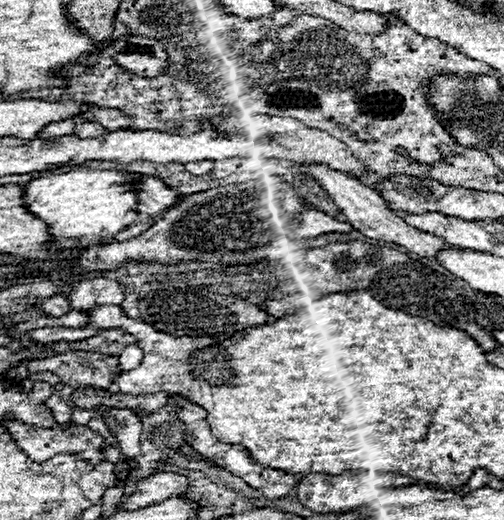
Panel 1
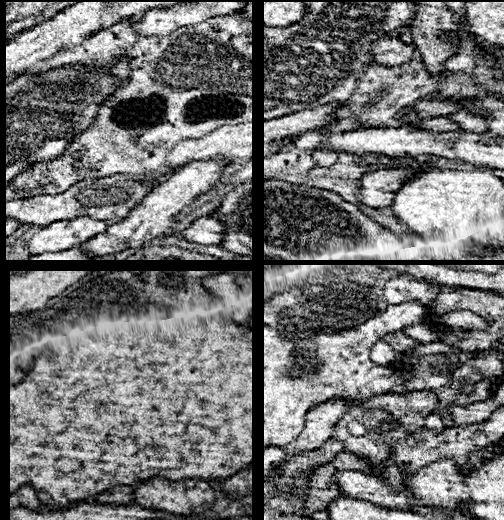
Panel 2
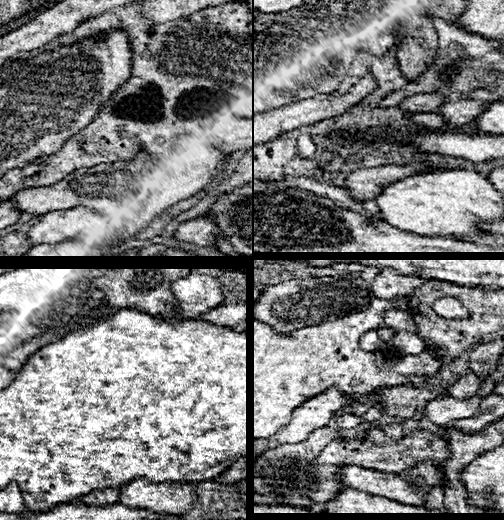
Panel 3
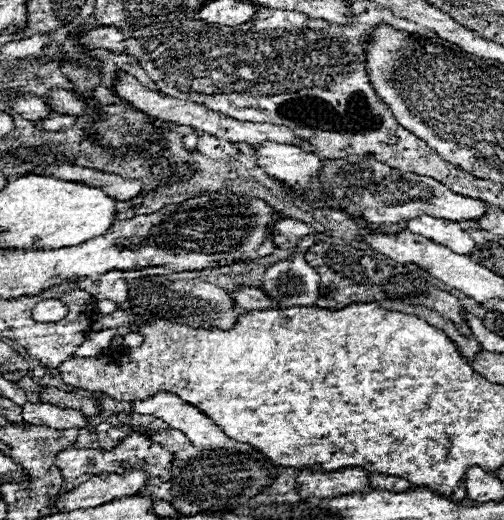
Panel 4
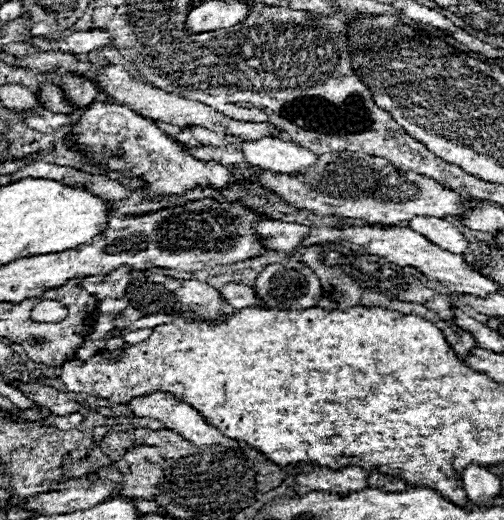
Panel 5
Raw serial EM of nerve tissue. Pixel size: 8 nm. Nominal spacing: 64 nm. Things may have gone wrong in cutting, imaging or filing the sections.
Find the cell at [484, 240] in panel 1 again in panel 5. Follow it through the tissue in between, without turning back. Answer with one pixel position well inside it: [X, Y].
[438, 231]

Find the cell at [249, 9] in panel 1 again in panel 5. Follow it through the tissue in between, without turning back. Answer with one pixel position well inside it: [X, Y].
[211, 15]

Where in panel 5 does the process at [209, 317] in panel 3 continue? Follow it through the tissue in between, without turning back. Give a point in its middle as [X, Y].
[239, 296]

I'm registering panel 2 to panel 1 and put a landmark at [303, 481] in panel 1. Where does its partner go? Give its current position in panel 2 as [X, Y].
[207, 487]

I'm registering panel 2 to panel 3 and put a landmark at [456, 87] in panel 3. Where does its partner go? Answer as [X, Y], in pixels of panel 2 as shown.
[478, 91]

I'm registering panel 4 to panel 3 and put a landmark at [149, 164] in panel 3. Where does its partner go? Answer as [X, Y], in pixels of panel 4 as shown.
[362, 170]

